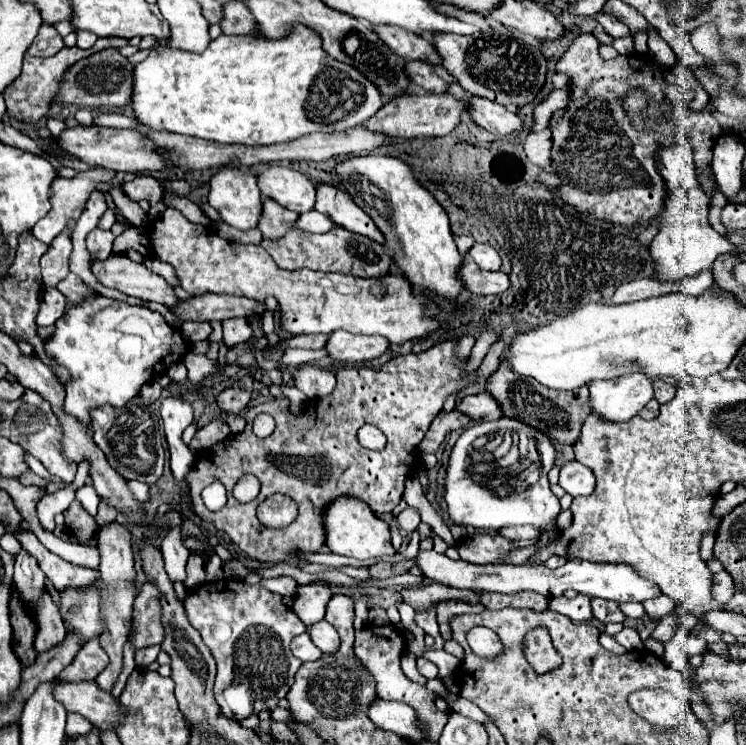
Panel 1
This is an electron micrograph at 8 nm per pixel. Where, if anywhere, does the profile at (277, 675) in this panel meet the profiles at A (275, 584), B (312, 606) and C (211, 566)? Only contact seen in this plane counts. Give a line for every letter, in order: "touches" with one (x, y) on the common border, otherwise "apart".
A: touches (270, 591)
B: touches (298, 617)
C: touches (214, 581)

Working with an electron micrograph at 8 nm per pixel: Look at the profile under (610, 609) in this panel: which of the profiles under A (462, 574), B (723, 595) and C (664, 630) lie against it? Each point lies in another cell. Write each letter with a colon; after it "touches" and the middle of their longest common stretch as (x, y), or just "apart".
A: touches (606, 599)
B: apart
C: apart

